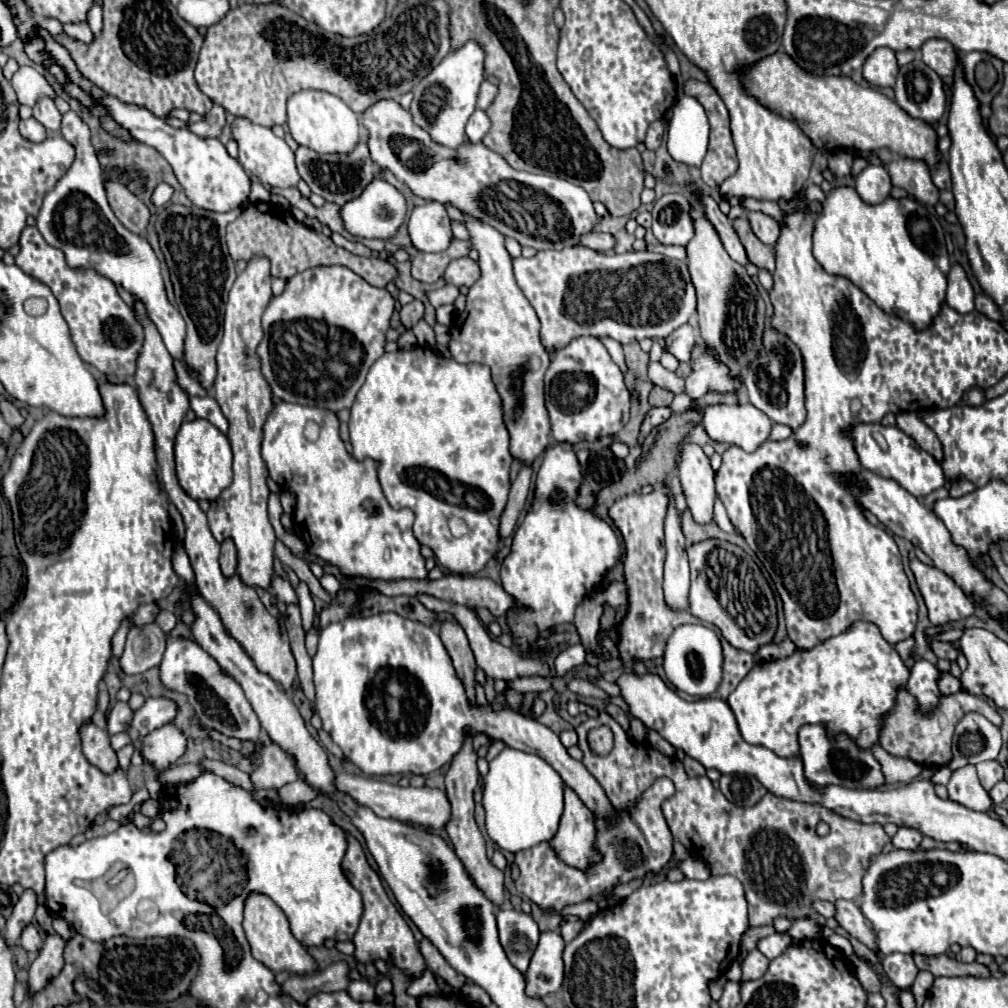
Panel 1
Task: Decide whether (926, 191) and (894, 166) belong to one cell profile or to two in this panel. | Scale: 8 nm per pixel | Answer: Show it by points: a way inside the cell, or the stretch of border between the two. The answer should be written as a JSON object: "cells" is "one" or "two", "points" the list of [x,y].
{"cells":"one","points":[[919,170]]}

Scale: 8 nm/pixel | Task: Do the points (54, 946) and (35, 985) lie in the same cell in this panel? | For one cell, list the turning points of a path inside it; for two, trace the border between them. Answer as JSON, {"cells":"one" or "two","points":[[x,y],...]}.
{"cells":"one","points":[[37,965]]}

